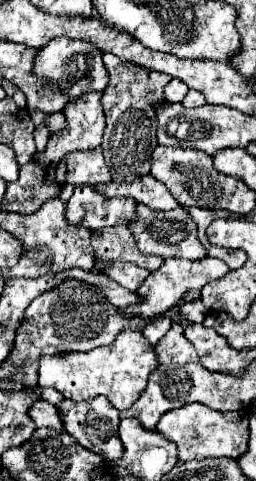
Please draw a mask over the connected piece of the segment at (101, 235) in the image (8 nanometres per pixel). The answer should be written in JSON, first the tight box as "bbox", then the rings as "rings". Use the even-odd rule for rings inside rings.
{"bbox":[91,225,163,271],"rings":[[[113,225],[91,231],[91,247],[95,261],[103,265],[109,265],[113,261],[129,261],[137,267],[155,271],[163,263],[161,257],[141,255],[125,225]]]}

